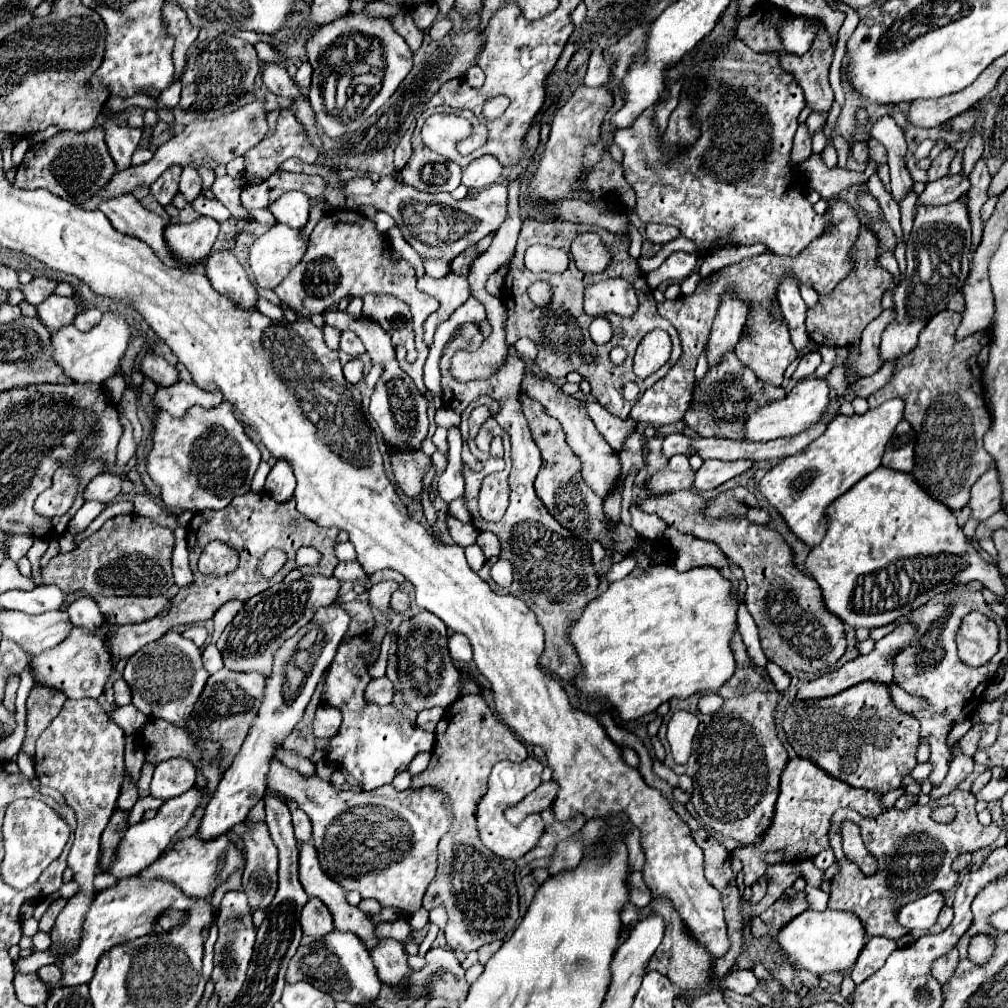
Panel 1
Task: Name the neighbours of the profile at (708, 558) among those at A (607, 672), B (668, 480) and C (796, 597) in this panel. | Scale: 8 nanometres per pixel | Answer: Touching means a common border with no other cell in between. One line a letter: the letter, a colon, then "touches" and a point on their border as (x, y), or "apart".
A: touches (706, 566)
B: apart
C: touches (702, 539)

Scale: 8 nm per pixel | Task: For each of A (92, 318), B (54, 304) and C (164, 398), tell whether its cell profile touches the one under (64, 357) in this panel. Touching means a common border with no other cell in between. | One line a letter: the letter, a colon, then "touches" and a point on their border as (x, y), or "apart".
A: touches (90, 328)
B: touches (63, 326)
C: apart

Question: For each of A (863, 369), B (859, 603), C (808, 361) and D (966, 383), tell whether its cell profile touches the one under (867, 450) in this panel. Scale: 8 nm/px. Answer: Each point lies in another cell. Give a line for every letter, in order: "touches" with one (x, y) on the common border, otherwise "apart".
A: apart
B: touches (835, 500)
C: apart
D: touches (893, 398)

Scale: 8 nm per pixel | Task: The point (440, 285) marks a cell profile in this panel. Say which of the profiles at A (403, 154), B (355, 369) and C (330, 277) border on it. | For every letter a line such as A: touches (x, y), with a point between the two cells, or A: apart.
A: apart
B: apart
C: touches (428, 316)

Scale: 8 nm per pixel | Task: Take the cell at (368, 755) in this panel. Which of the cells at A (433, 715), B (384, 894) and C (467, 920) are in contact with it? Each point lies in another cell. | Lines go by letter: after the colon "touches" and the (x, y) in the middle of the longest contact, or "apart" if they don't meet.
A: touches (424, 730)
B: touches (374, 788)
C: touches (433, 741)

